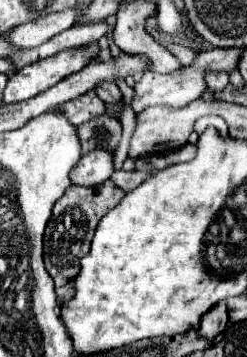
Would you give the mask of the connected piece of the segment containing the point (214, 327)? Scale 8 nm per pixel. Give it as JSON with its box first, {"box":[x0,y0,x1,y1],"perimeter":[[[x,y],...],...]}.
{"box":[198,302,228,340],"perimeter":[[[220,302],[218,306],[212,306],[204,314],[198,332],[200,332],[200,336],[212,340],[226,328],[226,322],[228,322],[228,306],[226,306],[226,302]]]}

